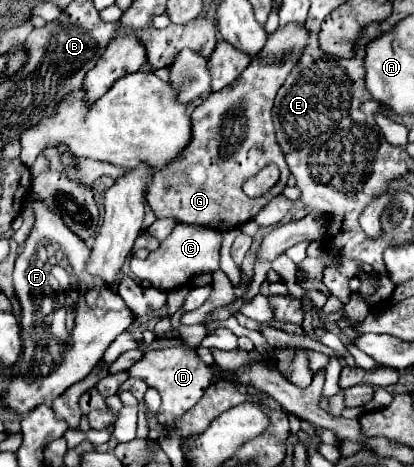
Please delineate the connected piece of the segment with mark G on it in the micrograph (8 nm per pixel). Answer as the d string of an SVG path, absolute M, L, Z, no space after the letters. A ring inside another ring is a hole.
M278 28L268 36L264 46L264 52L278 52L278 58L262 54L256 58L256 62L248 64L248 68L232 86L226 86L220 92L212 92L198 108L194 108L192 142L176 164L154 172L152 184L148 188L146 200L156 218L174 218L184 224L200 224L224 232L252 220L272 196L282 192L290 170L286 166L284 152L278 150L270 110L274 106L276 92L284 84L284 78L290 74L292 66L296 66L306 40L306 28ZM268 162L276 162L280 168L280 180L268 194L260 198L248 198L242 192L244 180L254 176Z

